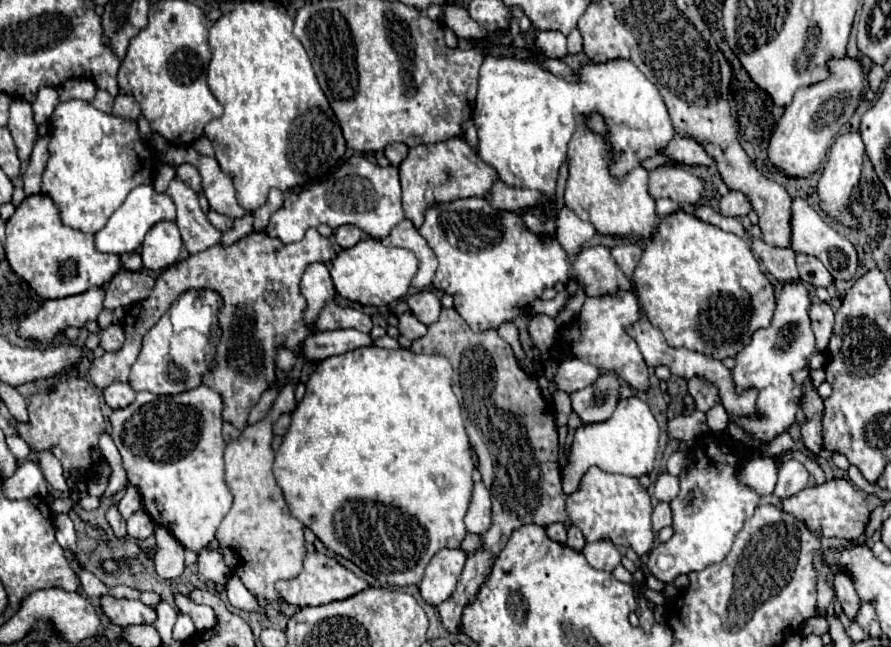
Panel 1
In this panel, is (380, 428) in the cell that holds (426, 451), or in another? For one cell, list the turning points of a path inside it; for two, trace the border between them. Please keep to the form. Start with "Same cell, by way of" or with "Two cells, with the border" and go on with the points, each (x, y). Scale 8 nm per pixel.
Same cell, by way of (403, 439)

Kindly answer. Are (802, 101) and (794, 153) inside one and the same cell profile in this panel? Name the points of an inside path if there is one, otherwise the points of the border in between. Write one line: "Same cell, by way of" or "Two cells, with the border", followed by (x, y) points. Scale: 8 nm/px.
Same cell, by way of (794, 108), (796, 151)

